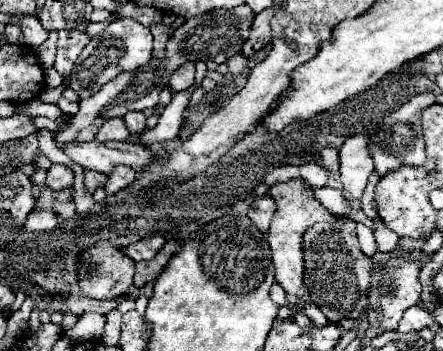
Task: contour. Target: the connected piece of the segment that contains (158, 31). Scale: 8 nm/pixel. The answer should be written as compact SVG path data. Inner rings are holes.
M150 27L152 35L154 35L154 55L158 59L164 59L164 47L166 47L166 41L170 37L170 33L166 31L166 27Z

